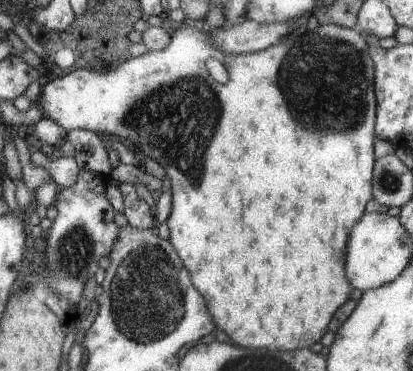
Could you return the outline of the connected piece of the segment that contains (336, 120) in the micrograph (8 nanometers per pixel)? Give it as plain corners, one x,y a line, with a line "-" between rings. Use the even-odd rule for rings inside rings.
185,22
177,31
170,35
169,43
158,52
148,51
145,54
138,57
130,57
125,61
117,64
117,67
107,69
107,71
97,71
87,69
76,69
68,74
54,77
48,81
42,81
40,87
40,96
35,102
35,107
41,111
42,118
52,119
57,125
60,125
67,132
69,130
89,130
96,134
102,134
105,137
117,135
121,139
127,139
133,143
135,150
140,151
144,158
152,159
157,163
160,163
165,170
166,176
169,178
167,183
170,183
170,191
172,197
172,204
170,207
170,213
166,219
166,225
169,231
168,242
172,245
172,248
177,252
179,259
185,266
185,269
189,271
190,280
193,287
203,296
205,299
205,305
209,315
213,317
213,323
225,331
225,335
237,345
241,347
265,347
265,349
279,349
279,351
289,351
289,349
299,349
299,347
309,347
313,345
321,335
323,331
327,329
327,323
330,323
333,313
347,301
349,293
351,293
352,285
345,279
343,275
343,261
345,261
345,243
349,235
349,229
356,224
356,221
365,213
365,205
367,201
372,199
372,169
374,166
374,141
376,140
374,134
374,115
376,99
374,98
374,63
369,54
367,53
367,44
363,40
363,37
359,35
356,29
342,28
333,24
321,24
320,27
314,27
311,31
294,32
295,37
299,39
285,39
285,41
279,41
275,44
271,44
265,49
248,53
248,54
226,54
221,52
217,48
214,48
208,41
209,37
206,34
207,30
197,29
190,22
-
207,59
217,59
221,65
227,71
227,81
225,83
218,83
215,79
211,79
211,76
204,69
204,63
-
211,125
219,125
215,127
215,137
213,137
213,147
211,147

